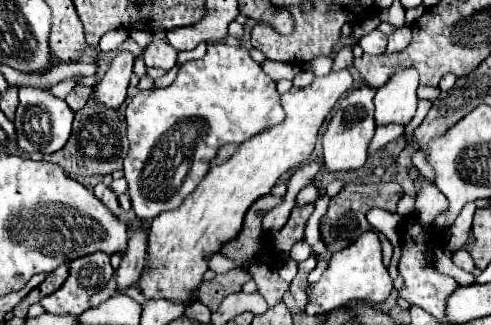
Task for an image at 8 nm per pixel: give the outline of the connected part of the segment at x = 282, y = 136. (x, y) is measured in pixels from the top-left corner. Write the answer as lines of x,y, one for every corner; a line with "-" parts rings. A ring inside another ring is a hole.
344,68
326,76
316,76
306,88
292,88
282,94
280,100
286,118
280,126
272,126
272,130
264,130
262,134
256,134
256,138
238,144
238,150
220,166
212,166
200,186
196,186
196,190
188,194
176,210
162,212
152,220
148,234
150,260
140,278
140,288
146,298
166,298
172,302
188,300
188,290
198,288
202,274
208,270
206,256
218,252
226,240
240,232
248,206
256,198
268,194
284,172
306,164
314,150
316,134
322,122
338,98
352,86
354,78

